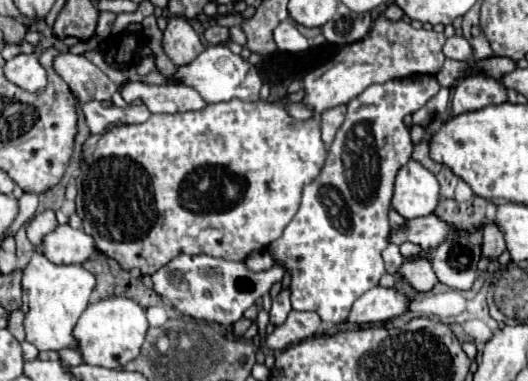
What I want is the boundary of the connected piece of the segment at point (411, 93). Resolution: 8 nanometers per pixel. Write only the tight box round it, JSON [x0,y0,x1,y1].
[269,76,439,324]

